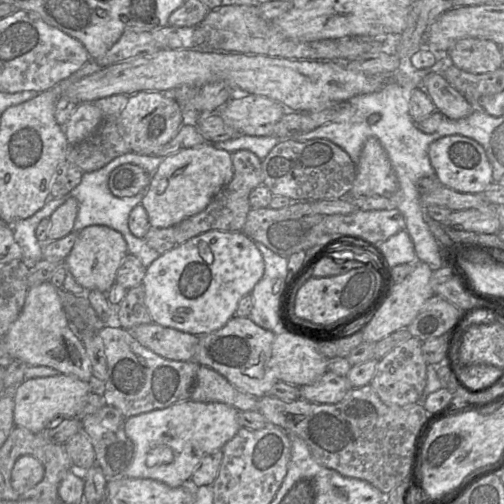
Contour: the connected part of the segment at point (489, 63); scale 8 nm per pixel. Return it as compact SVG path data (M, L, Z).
M461 38L448 55L453 65L472 74L493 72L503 65L500 46L491 40Z

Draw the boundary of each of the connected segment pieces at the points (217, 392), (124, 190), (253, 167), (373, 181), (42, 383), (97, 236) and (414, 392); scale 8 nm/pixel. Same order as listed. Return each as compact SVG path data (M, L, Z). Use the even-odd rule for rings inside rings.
M200 365L190 393L197 402L221 402L238 411L257 410L258 399L240 391L221 374L207 366Z
M124 164L114 169L109 176L109 189L118 197L133 197L148 188L151 180L143 168L134 164Z
M247 150L231 153L231 160L233 165L231 182L213 198L202 212L168 228L154 228L150 226L144 240L151 248L161 255L193 237L211 230L242 231L248 212L251 209L249 195L252 190L263 184L262 160Z
M376 137L368 138L356 165L356 176L350 197L380 195L391 197L399 188L397 176L388 155Z
M60 373L49 377L23 380L13 390L8 390L14 400L14 424L33 433L39 433L55 418L78 417L82 398L94 389L101 391L101 384L95 384L93 376L90 382Z
M92 225L78 233L76 242L65 258L64 264L86 291L97 290L104 294L116 282L117 271L128 254L127 243L123 235L107 226Z
M411 337L397 345L376 366L370 385L380 399L389 406L405 406L419 401L427 383L427 367L422 354L422 341Z

